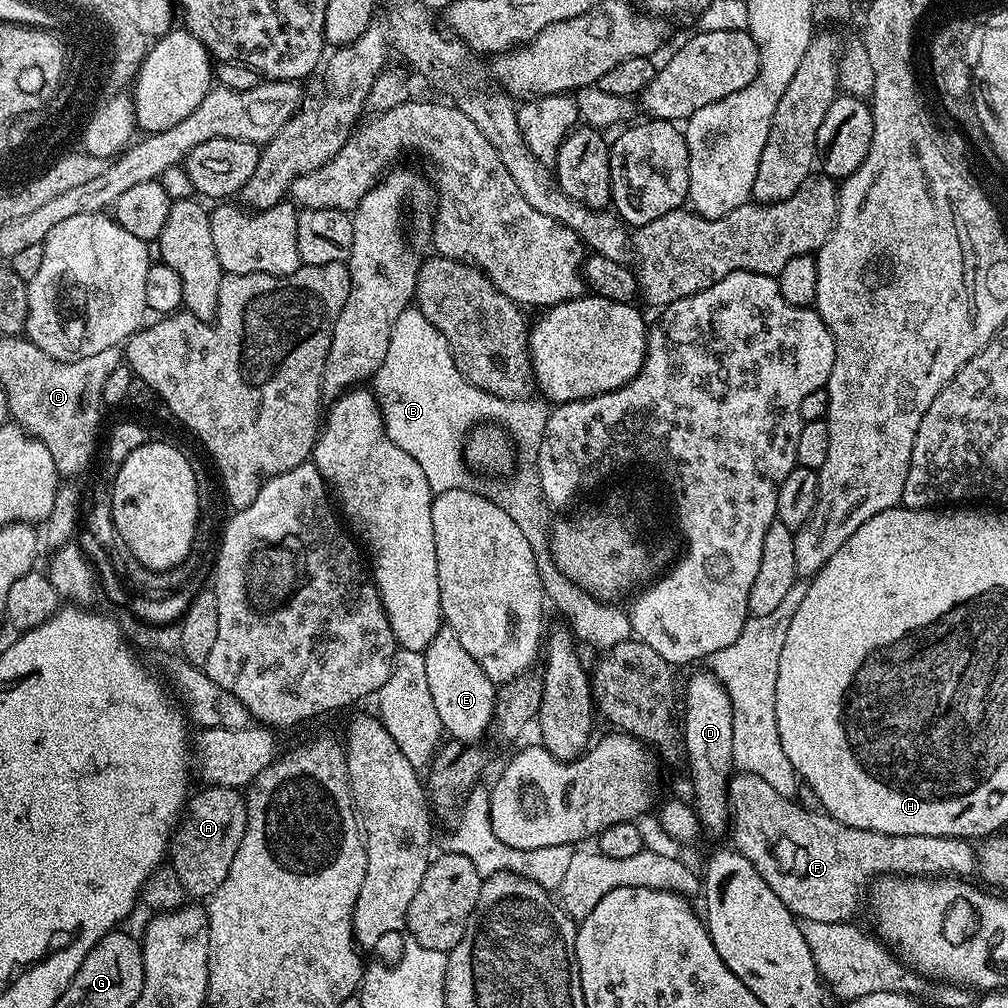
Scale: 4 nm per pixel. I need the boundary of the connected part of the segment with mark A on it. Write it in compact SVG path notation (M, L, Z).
M204 786L200 793L189 799L182 819L177 823L170 841L170 866L189 897L211 897L226 882L230 862L238 854L242 834L246 832L248 802L239 788Z

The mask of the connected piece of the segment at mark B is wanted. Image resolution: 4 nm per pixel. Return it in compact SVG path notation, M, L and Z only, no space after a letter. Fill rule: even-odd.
M409 306L394 318L390 350L386 350L386 359L378 366L370 388L376 393L390 442L402 446L422 466L422 474L426 474L434 494L469 483L462 445L473 428L491 422L511 437L515 447L517 444L535 450L542 442L550 411L543 399L504 400L472 385L458 372L446 338L416 306Z

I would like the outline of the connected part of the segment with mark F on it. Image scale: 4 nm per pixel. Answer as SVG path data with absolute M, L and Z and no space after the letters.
M737 771L728 781L731 847L739 855L744 856L746 862L752 864L758 874L762 874L764 886L801 921L851 921L860 904L862 908L865 903L872 881L885 874L929 878L951 874L956 878L968 878L971 877L971 872L977 871L977 849L967 839L926 834L887 836L874 830L858 830L838 822L823 810L811 812L810 809L796 803L795 799L778 794L774 787L758 774Z

